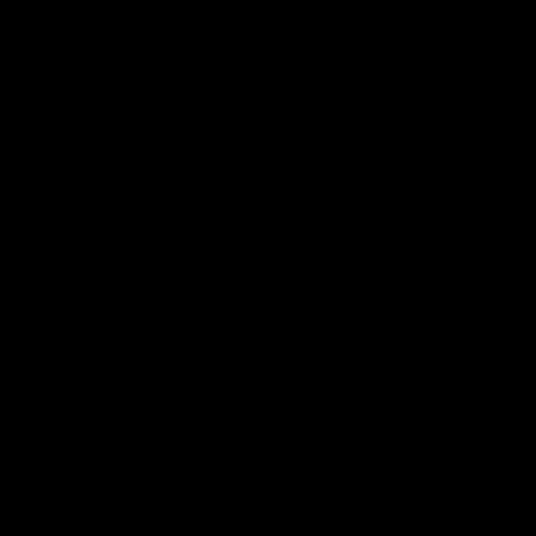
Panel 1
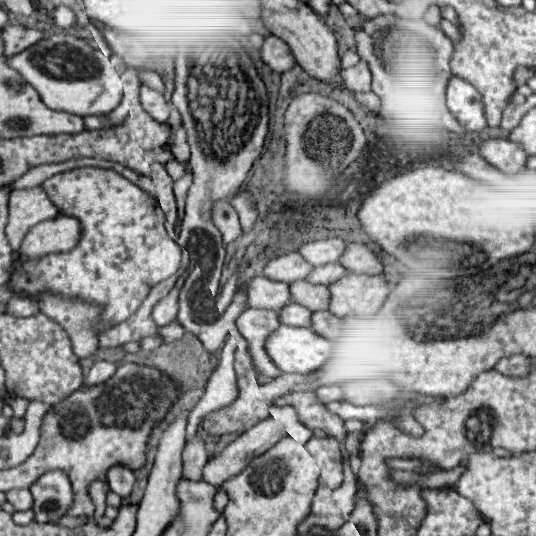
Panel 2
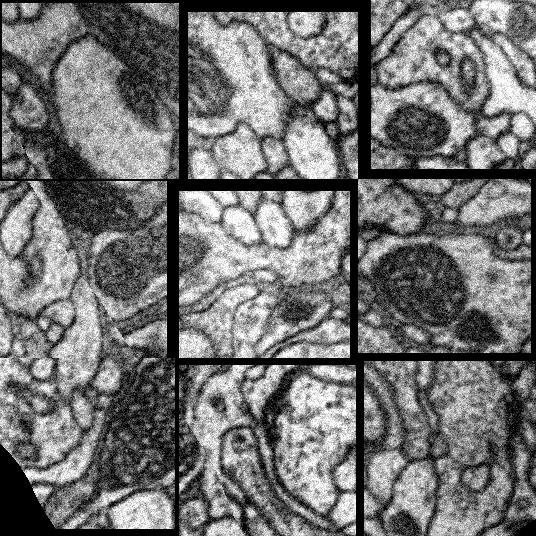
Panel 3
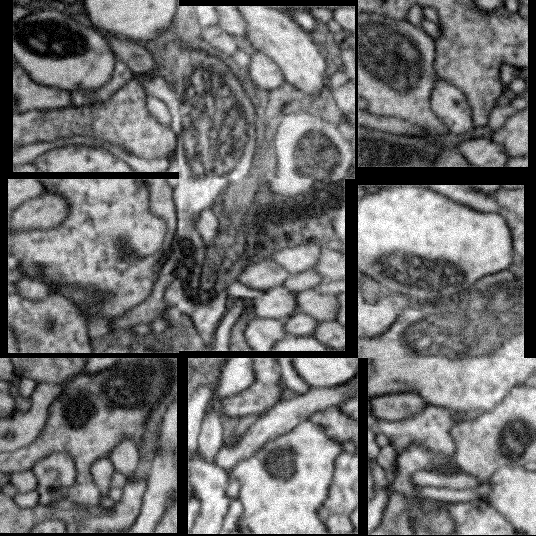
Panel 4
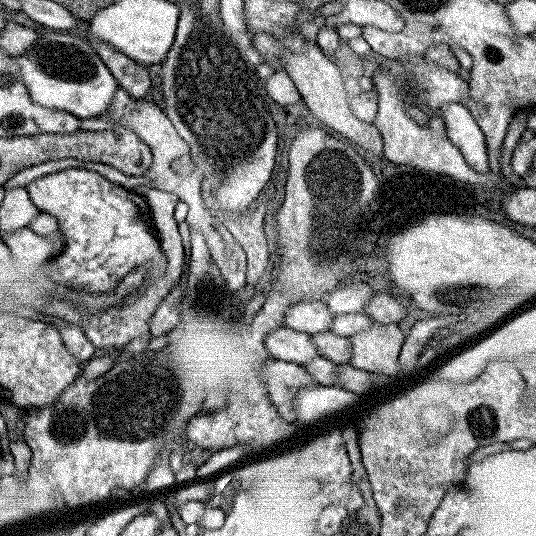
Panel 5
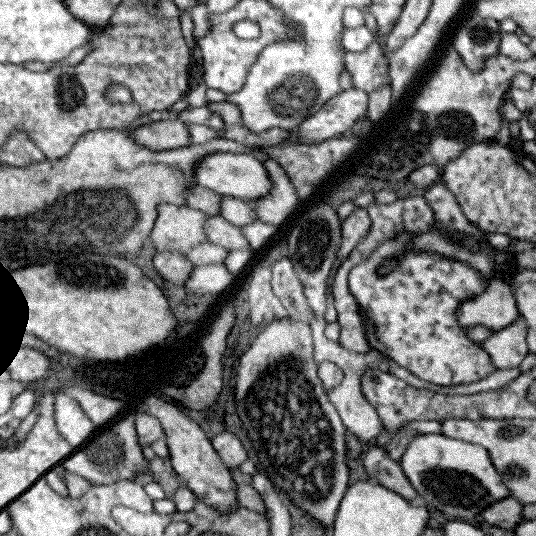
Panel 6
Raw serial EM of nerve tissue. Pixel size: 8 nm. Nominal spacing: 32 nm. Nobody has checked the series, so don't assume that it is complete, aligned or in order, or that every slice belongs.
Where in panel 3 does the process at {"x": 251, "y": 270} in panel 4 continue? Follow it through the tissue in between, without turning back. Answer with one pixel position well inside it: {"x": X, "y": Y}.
{"x": 236, "y": 220}

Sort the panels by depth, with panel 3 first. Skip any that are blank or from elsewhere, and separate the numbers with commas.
3, 5, 6, 2, 4

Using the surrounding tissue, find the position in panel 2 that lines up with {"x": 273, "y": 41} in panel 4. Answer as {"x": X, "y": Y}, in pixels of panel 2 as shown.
{"x": 283, "y": 22}

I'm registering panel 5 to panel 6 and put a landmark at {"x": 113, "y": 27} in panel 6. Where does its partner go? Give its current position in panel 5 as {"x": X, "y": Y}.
{"x": 439, "y": 484}

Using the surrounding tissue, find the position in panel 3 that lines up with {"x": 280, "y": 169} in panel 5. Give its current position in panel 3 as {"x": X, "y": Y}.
{"x": 148, "y": 316}

